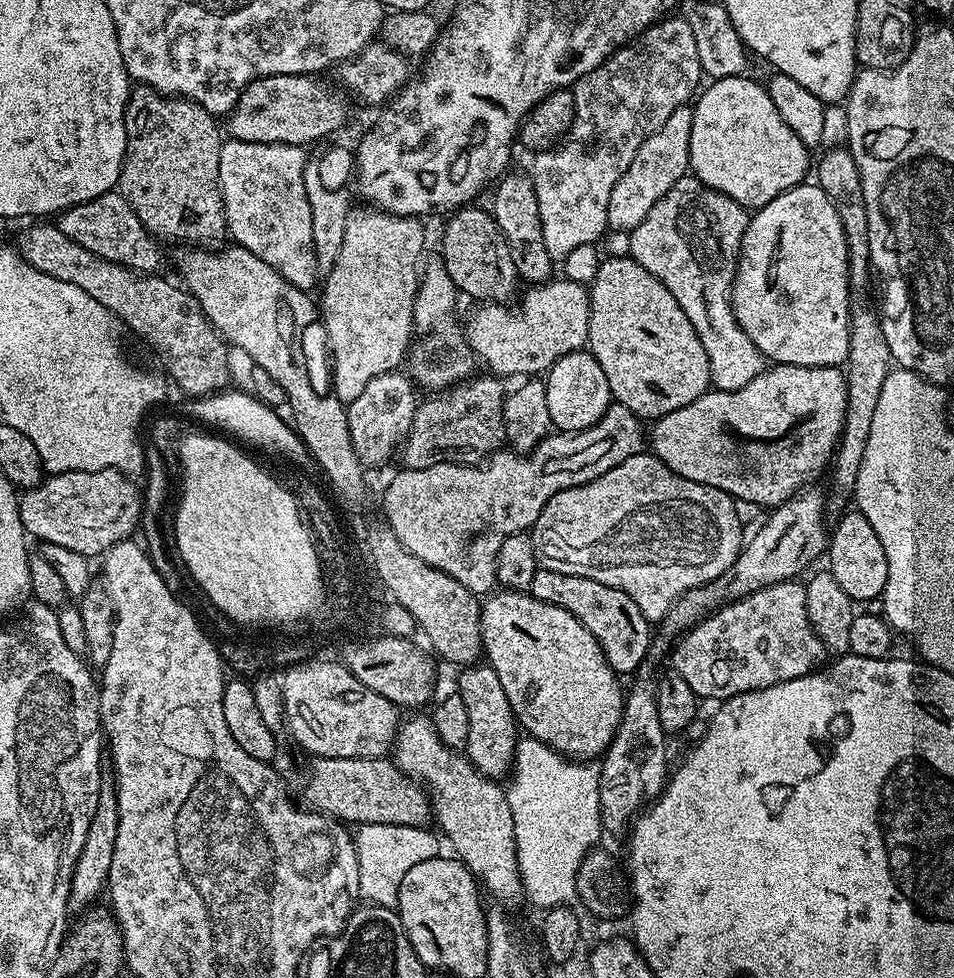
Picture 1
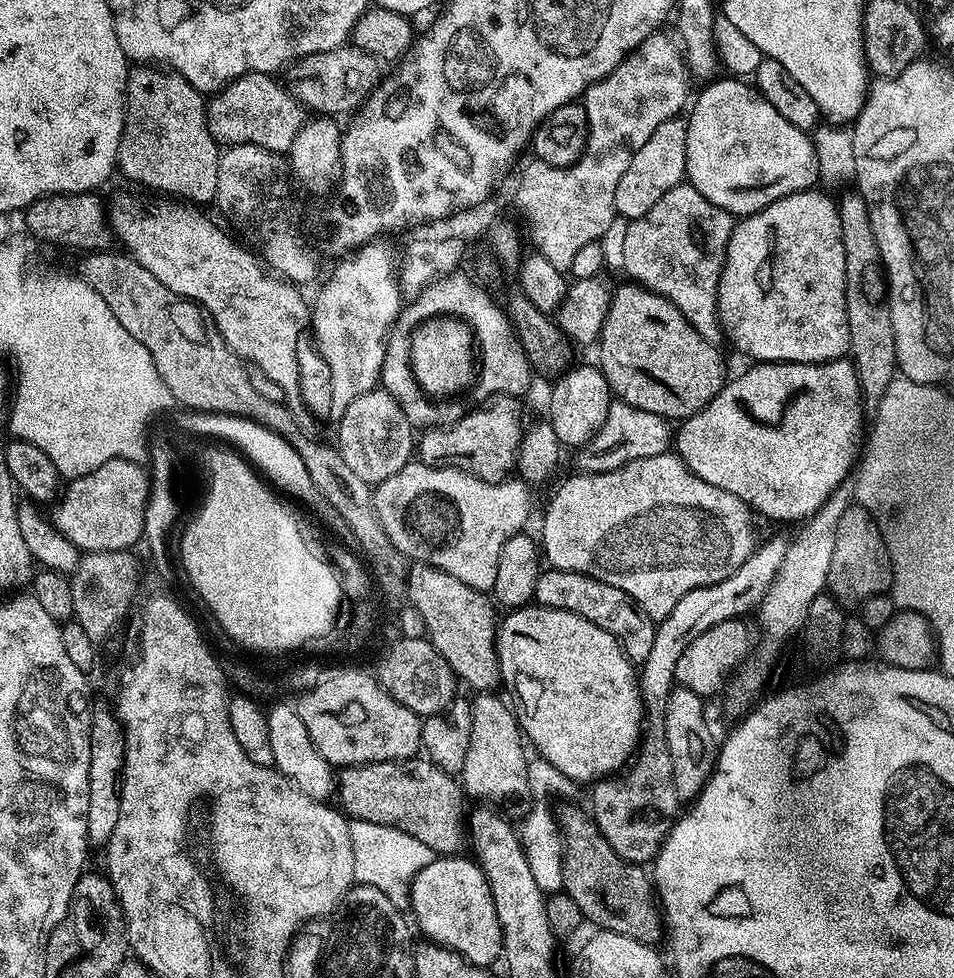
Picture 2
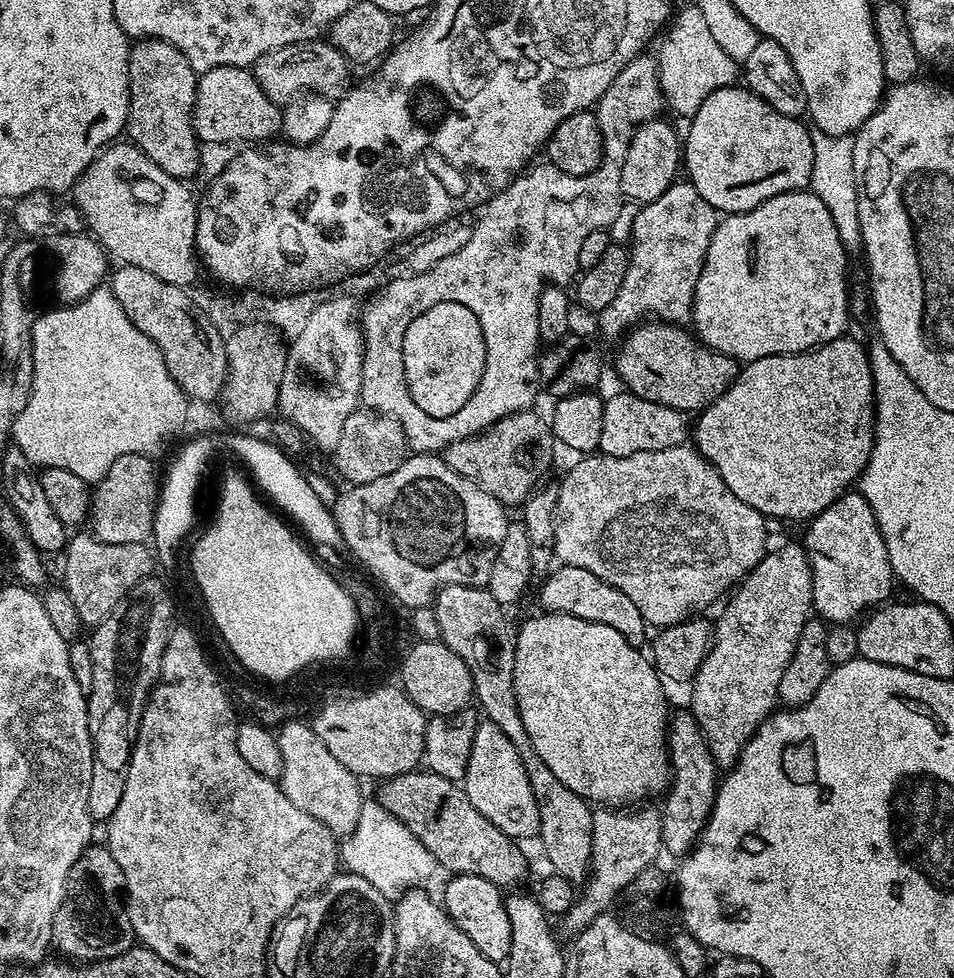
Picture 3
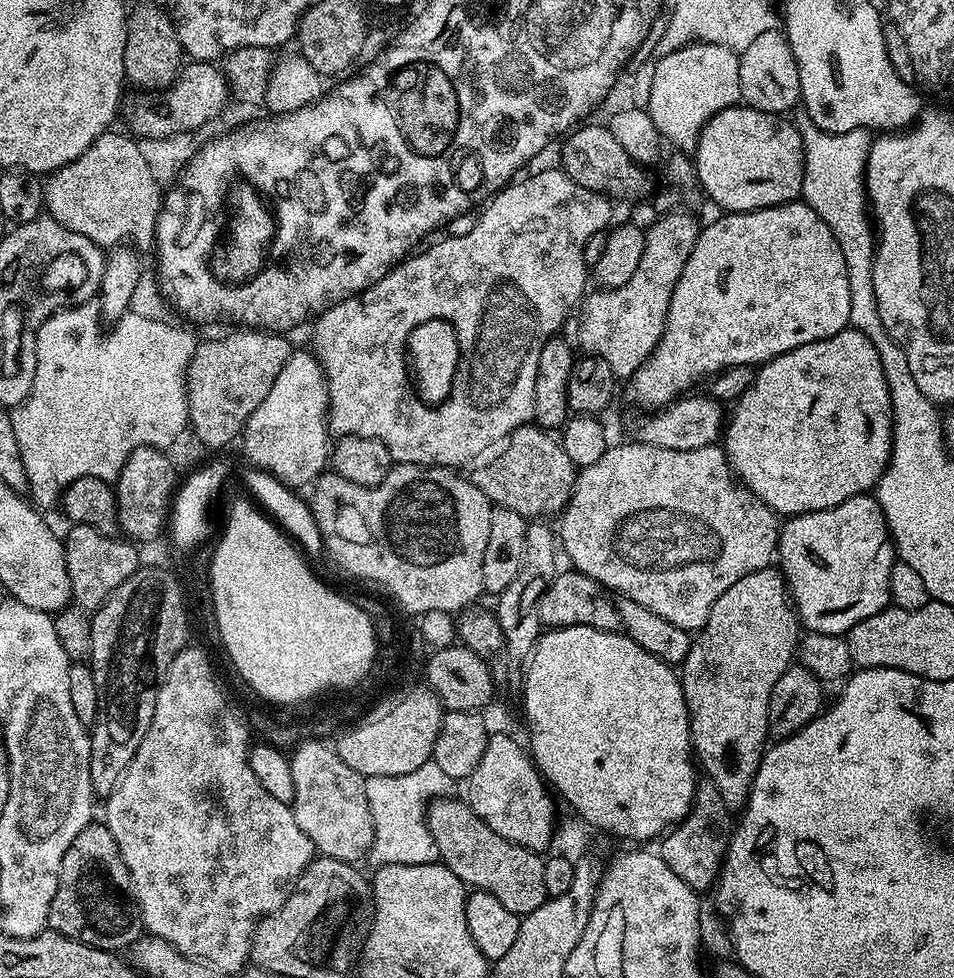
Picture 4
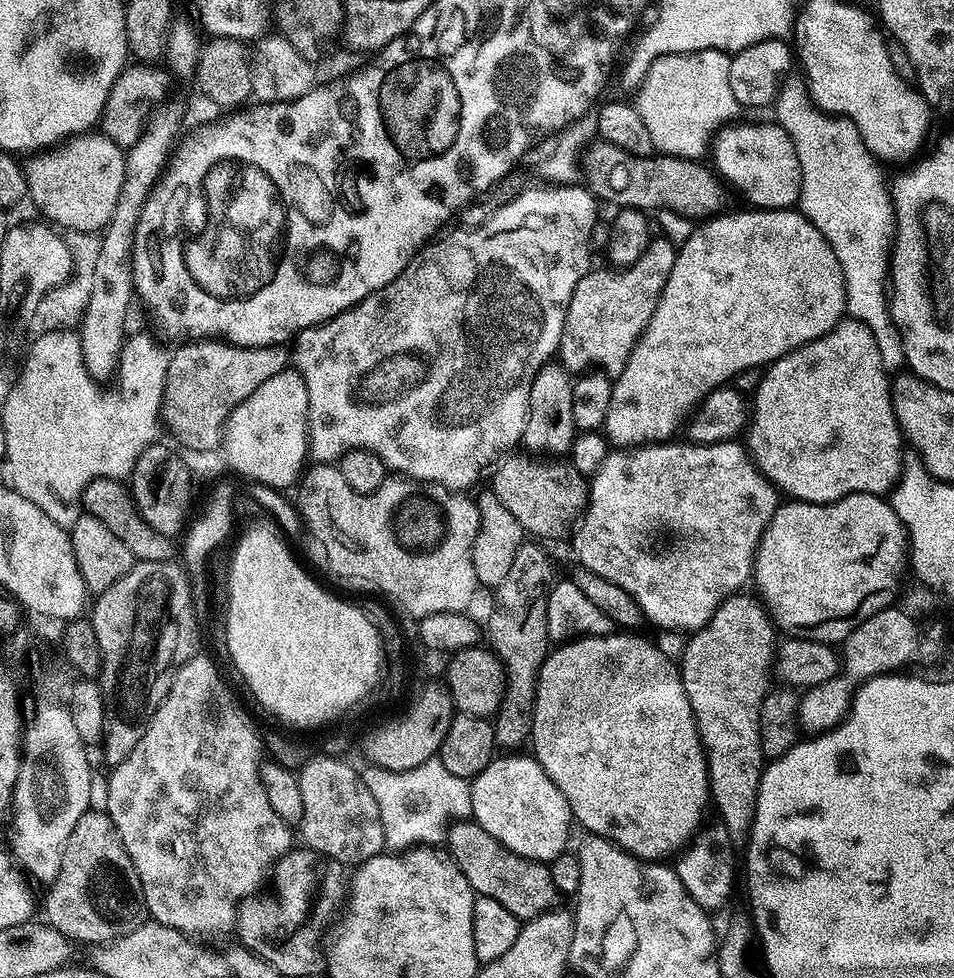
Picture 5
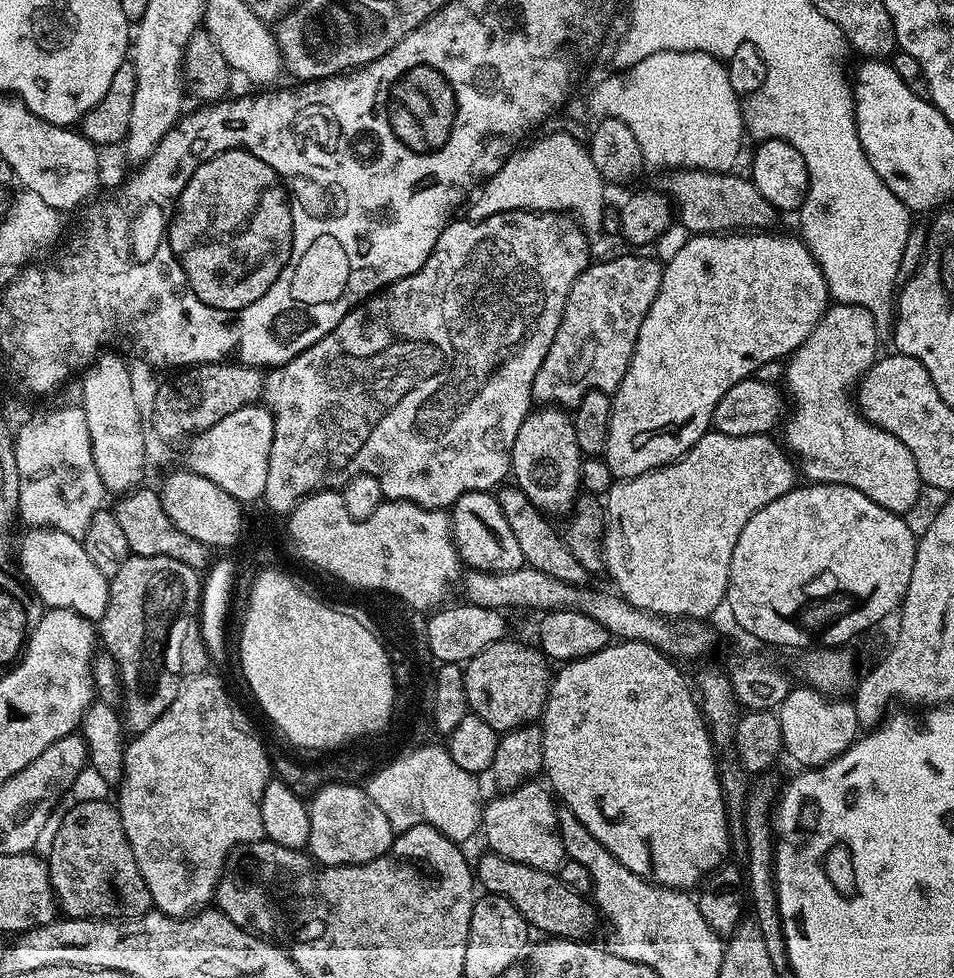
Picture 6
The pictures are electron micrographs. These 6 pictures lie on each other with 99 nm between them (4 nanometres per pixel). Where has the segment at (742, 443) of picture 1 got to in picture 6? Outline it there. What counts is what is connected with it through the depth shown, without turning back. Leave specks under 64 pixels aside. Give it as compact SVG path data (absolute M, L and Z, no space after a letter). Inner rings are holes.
M839 302L829 307L806 338L804 345L796 349L787 361L789 364L786 392L790 397L790 411L782 424L785 436L783 439L791 455L798 461L803 475L804 472L808 475L805 477L809 481L852 485L862 490L862 494L866 494L874 502L878 502L878 506L891 512L908 514L919 502L920 488L922 489L914 454L910 454L910 450L906 450L906 446L894 434L885 432L877 424L872 424L854 403L854 389L858 381L878 359L876 335L876 320L870 314L870 310Z

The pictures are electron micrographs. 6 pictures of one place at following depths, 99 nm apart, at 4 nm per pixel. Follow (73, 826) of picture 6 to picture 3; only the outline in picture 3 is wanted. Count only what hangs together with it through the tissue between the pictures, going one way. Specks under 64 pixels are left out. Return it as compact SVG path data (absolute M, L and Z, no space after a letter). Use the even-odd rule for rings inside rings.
M89 846L84 849L83 854L70 866L68 875L68 892L64 895L62 906L54 914L54 926L52 927L51 947L56 948L61 957L72 962L91 962L94 960L105 960L122 954L127 948L133 947L134 937L130 918L126 907L126 896L124 890L124 875L122 866L114 862L114 854L107 846Z

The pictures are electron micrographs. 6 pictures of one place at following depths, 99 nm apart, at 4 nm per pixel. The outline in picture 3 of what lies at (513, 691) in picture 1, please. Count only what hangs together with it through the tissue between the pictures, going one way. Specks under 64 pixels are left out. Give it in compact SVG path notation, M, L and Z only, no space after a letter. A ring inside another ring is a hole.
M549 612L532 616L514 632L514 694L518 702L518 710L522 714L522 726L526 726L526 734L530 734L530 742L534 742L535 759L550 768L554 778L568 786L574 794L596 806L636 806L648 802L651 796L659 797L670 784L670 755L666 743L670 707L664 697L664 688L660 673L653 667L653 661L640 653L637 645L626 642L618 630L610 630L610 626L602 626L598 622L586 622L582 618L574 618L570 614Z

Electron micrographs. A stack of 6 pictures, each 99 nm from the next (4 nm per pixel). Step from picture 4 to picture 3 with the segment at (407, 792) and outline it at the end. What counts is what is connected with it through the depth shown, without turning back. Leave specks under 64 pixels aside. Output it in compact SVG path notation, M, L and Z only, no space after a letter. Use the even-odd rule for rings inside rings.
M365 799L362 810L358 814L356 829L346 837L338 848L343 867L347 871L358 874L374 886L381 894L389 898L398 898L409 889L423 885L423 880L431 878L438 872L434 854L410 834L407 826L387 812L375 799Z

